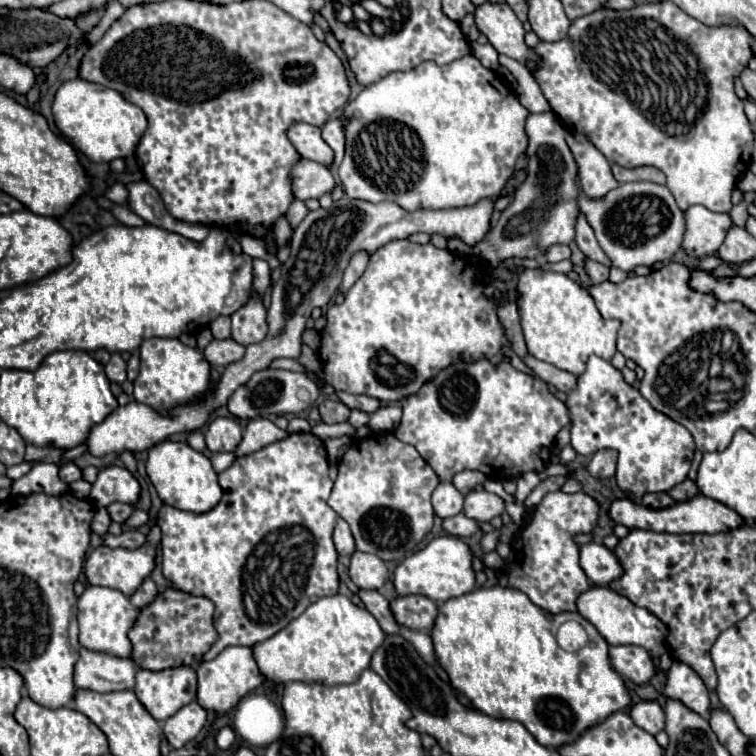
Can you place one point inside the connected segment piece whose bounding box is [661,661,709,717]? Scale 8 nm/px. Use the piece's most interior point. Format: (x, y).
(683, 684)

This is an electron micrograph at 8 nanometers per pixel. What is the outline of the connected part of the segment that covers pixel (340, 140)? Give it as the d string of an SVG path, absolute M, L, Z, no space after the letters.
M335 115L323 125L321 131L323 131L323 139L335 151L335 165L341 165L345 153L345 121L341 121L341 117Z

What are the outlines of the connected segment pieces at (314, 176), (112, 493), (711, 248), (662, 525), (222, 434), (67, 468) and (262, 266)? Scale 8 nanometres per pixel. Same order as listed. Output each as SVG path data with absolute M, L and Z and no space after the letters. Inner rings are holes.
M301 159L293 171L291 171L291 177L293 177L293 193L297 199L319 199L321 195L325 193L333 193L335 189L335 179L333 179L333 173L315 163L315 161L307 161L307 159Z
M105 467L99 471L97 481L91 487L91 501L97 507L107 507L113 501L135 503L139 497L139 483L125 467Z
M693 205L683 211L685 213L685 235L683 235L683 251L701 259L719 249L725 239L727 229L731 227L731 219L727 213L713 213L703 205Z
M697 495L687 501L677 501L675 505L665 507L665 509L645 507L641 503L635 503L629 497L623 497L623 499L615 499L611 503L609 517L611 517L611 521L625 525L629 529L647 529L647 531L661 531L661 533L719 533L719 531L735 529L737 525L743 523L743 519L733 509L729 509L727 505L713 501L705 495Z
M215 417L207 431L205 431L205 441L207 441L207 449L213 453L221 453L221 451L235 451L235 447L241 441L241 425L231 419L231 417Z
M71 461L61 463L61 465L59 465L59 477L61 477L61 481L65 481L67 485L71 485L73 481L81 479L81 469L79 469L75 463L71 463Z
M255 259L253 261L253 289L259 295L263 295L267 287L269 287L269 265L265 259Z

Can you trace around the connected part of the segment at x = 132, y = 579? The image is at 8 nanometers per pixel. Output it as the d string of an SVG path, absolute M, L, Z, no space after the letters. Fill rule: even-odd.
M153 525L151 531L149 531L149 537L147 537L147 545L143 545L141 549L129 551L129 549L111 549L107 545L97 547L89 555L89 559L85 561L85 577L87 577L87 583L89 585L111 587L111 589L117 589L117 591L121 591L123 595L129 597L141 585L141 581L151 573L153 559L155 559L155 545L157 545L159 539L161 539L161 529L159 529L159 525Z

